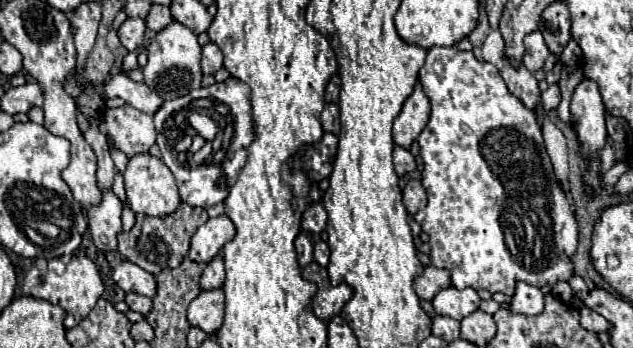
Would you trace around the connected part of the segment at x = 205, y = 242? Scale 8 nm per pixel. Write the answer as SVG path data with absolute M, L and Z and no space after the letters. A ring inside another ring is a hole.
M220 215L214 219L208 219L194 235L190 241L190 251L188 259L194 263L210 263L222 245L230 241L236 235L236 229L228 217Z

